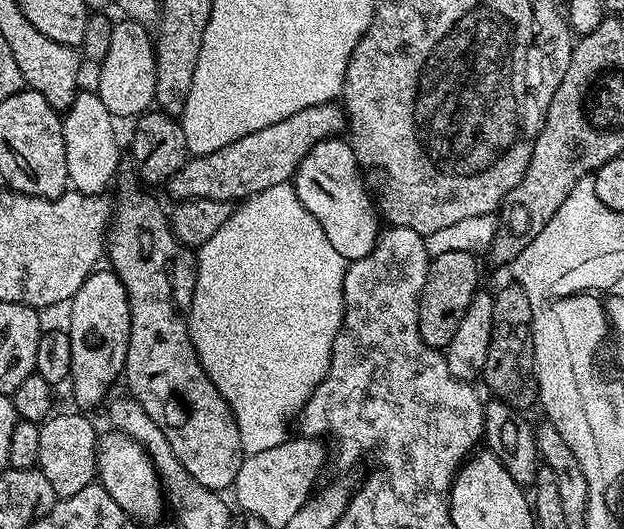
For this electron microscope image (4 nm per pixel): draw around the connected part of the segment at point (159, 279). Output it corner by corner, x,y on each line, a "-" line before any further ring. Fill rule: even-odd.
120,169
117,175
119,199
113,202
113,213
105,243
105,258
110,269
125,284
125,292
129,296
131,309
131,335
129,336
129,352
125,367
125,382
130,397
138,402
145,413
151,417
153,424
165,432
165,440
173,448
177,460
205,488
223,492
234,487
235,477
244,460
241,448
241,436
237,432
237,420
229,408
227,401
217,392
213,380
201,368
197,352
191,343
187,331
185,312
191,309
191,297
195,291
196,255
192,247
183,246
173,236
168,211
159,207
155,198
150,198
145,191
139,190
140,183
134,169

